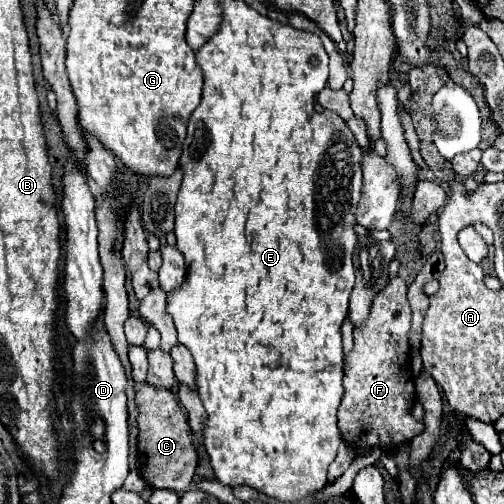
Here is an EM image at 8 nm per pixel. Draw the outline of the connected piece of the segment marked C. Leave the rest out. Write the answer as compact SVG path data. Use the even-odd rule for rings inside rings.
M140 384L136 390L136 406L138 406L138 472L152 488L168 488L176 492L186 492L190 486L198 454L190 440L190 428L186 422L186 416L180 408L180 402L176 400L174 390L166 388L152 388L150 384Z

